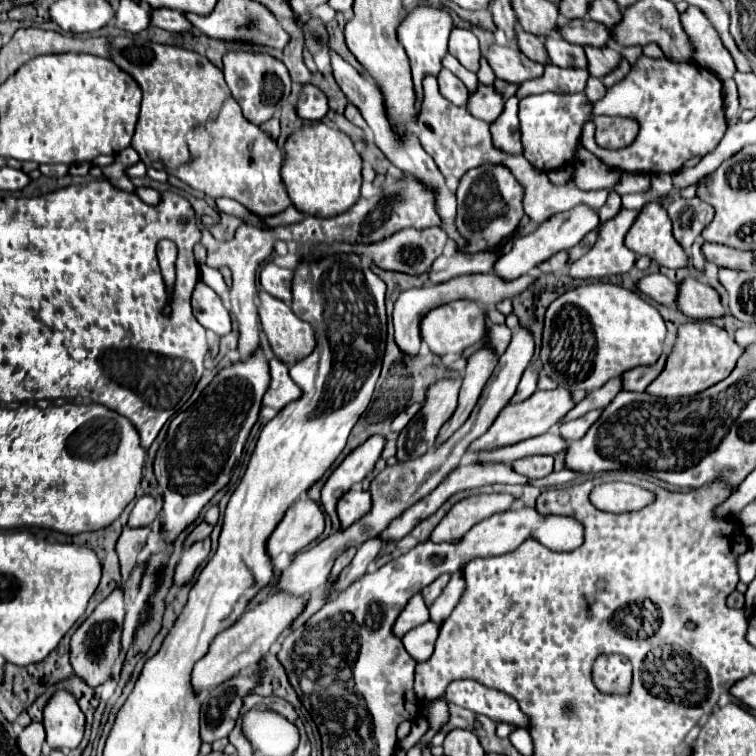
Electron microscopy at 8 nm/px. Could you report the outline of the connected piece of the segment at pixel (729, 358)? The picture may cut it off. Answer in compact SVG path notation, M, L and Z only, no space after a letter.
M708 320L682 324L678 328L678 336L672 346L672 352L668 354L664 370L646 388L646 392L652 396L660 396L660 398L694 396L696 392L702 392L702 390L714 386L716 382L724 380L736 366L736 360L742 356L742 352L744 350L728 336L728 332L724 328L718 328Z

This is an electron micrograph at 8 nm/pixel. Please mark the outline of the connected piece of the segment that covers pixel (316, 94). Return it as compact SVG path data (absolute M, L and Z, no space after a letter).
M304 84L302 94L304 94L304 100L296 102L298 116L306 118L306 120L324 118L324 114L328 112L328 98L324 96L324 92L312 84Z

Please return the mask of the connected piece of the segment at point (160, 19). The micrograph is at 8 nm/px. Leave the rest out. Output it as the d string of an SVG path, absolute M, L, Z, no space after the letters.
M154 10L152 12L152 26L158 26L166 32L174 34L186 34L192 32L192 24L188 24L188 18L178 10Z

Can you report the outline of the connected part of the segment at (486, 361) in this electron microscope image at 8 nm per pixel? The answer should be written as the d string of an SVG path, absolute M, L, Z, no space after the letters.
M478 350L468 358L464 382L460 388L458 408L452 414L452 418L444 424L444 428L440 428L440 436L436 438L436 446L444 444L444 440L448 440L448 436L452 436L468 420L472 408L476 406L476 400L480 396L482 386L486 384L488 376L494 370L494 364L496 364L496 356L490 350Z

